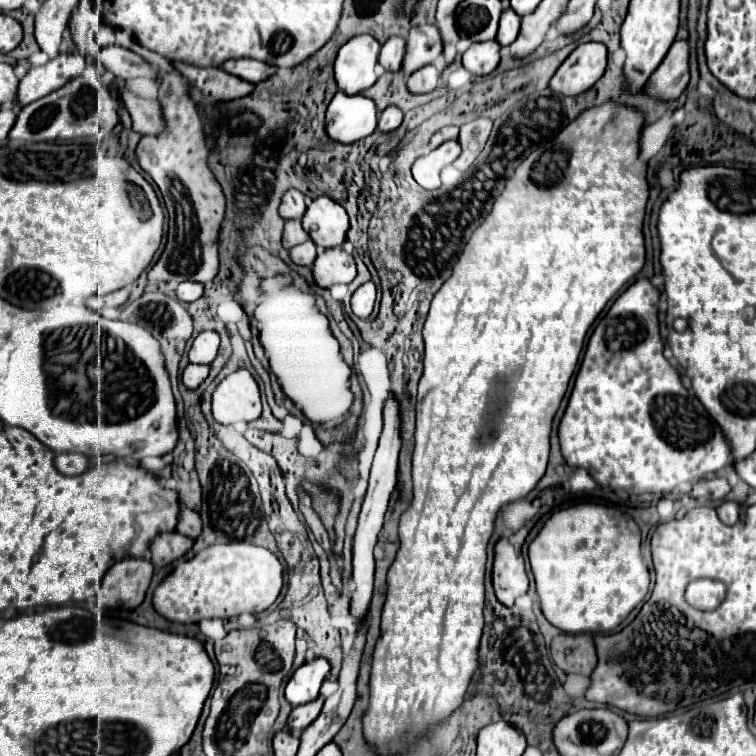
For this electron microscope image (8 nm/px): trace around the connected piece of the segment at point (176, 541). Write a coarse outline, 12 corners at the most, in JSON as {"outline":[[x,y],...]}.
{"outline":[[163,533],[151,545],[151,563],[165,567],[183,557],[193,541]]}

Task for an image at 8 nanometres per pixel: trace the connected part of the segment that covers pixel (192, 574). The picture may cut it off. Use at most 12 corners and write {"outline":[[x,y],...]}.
{"outline":[[251,543],[207,547],[153,593],[175,623],[263,613],[283,565]]}

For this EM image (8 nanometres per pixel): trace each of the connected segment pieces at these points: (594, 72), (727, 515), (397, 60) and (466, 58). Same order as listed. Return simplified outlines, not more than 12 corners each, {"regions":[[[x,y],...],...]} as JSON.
{"regions":[[[581,43],[549,87],[563,95],[587,91],[607,65],[603,43]],[[726,501],[717,507],[719,519],[734,525],[740,518],[740,505]],[[391,37],[381,47],[385,71],[399,71],[405,39]],[[497,41],[473,43],[463,53],[463,67],[489,75],[499,63]]]}

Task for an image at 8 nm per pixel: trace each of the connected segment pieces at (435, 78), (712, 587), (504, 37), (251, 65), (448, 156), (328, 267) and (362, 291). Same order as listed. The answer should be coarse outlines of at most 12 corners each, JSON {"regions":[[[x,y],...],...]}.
{"regions":[[[435,65],[415,71],[407,89],[429,93],[437,87],[441,71]],[[697,579],[685,597],[693,607],[713,611],[725,601],[725,585]],[[503,9],[497,41],[505,47],[519,35],[519,15]],[[231,59],[221,69],[261,83],[277,71],[257,59]],[[445,141],[413,165],[423,189],[439,189],[439,173],[461,153],[457,141]],[[339,247],[319,249],[311,271],[329,289],[357,275],[353,257]],[[363,283],[351,297],[351,309],[367,319],[375,305],[375,283]]]}

